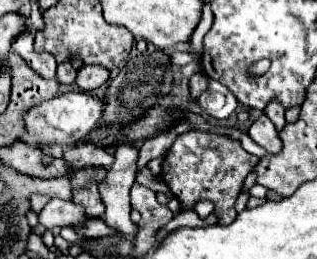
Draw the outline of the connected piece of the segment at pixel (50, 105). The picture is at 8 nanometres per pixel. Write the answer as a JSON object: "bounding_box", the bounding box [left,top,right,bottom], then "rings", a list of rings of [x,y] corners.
{"bounding_box":[24,90,102,146],"rings":[[[70,90],[70,92],[58,94],[42,104],[26,110],[24,124],[26,124],[26,132],[36,136],[38,144],[42,144],[42,146],[50,146],[52,142],[56,142],[60,146],[76,146],[98,124],[100,112],[102,112],[102,102],[98,98],[90,96],[88,92]]]}

